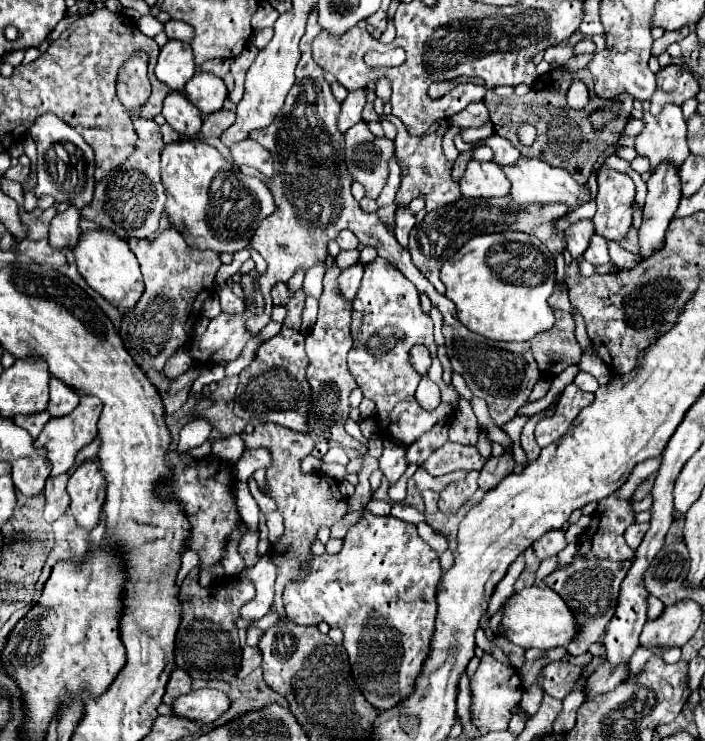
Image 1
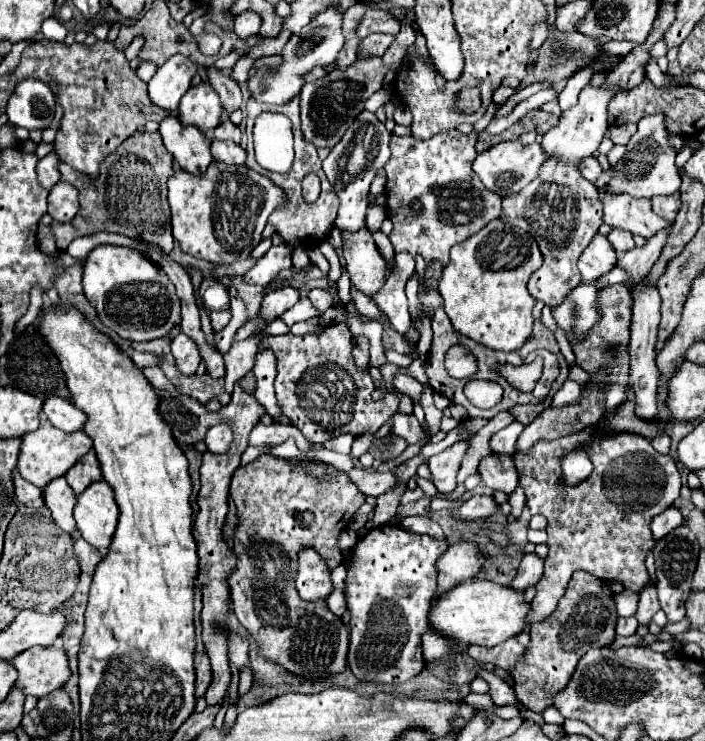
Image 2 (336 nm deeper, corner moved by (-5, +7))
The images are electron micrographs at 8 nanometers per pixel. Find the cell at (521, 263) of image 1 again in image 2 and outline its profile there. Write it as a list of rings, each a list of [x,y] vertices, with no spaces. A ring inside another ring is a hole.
[[[501,220],[489,222],[463,244],[453,246],[451,262],[443,268],[439,282],[443,310],[453,328],[499,352],[519,350],[529,340],[533,328],[531,310],[535,300],[527,292],[527,280],[541,262],[543,258],[535,238]]]

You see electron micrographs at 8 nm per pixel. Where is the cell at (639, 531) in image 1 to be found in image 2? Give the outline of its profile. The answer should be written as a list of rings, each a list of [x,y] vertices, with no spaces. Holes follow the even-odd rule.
[[[671,506],[671,508],[667,508],[665,512],[661,512],[659,516],[653,518],[653,522],[651,522],[653,538],[655,538],[655,540],[665,538],[669,532],[673,532],[673,528],[679,528],[681,524],[685,524],[685,520],[683,520],[679,508]]]

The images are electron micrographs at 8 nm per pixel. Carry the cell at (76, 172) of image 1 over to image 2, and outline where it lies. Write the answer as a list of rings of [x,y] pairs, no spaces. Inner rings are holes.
[[[37,78],[17,82],[7,102],[7,116],[9,122],[27,130],[47,128],[55,116],[55,96],[51,88]]]

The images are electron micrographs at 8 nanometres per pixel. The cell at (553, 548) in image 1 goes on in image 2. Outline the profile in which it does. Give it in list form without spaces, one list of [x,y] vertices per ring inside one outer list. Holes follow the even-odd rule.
[[[525,554],[517,576],[511,582],[511,588],[517,592],[525,592],[529,586],[535,586],[543,576],[543,560],[537,554]]]

